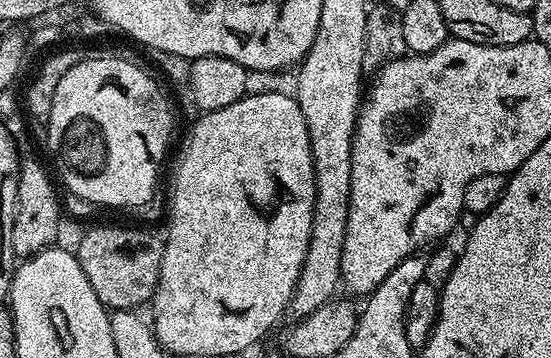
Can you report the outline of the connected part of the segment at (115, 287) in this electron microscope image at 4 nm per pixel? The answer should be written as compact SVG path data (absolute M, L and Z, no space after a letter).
M90 227L84 230L81 245L77 252L81 269L85 269L85 277L89 277L89 285L93 285L93 293L102 301L104 307L111 311L132 310L150 304L155 296L161 273L164 240L147 231L138 231L135 227Z

